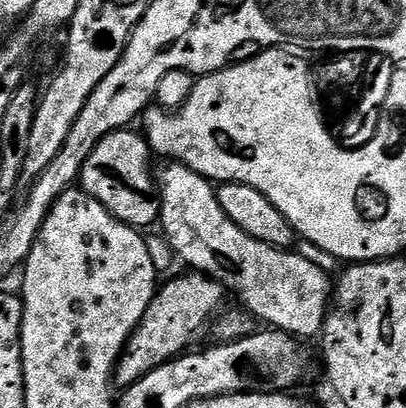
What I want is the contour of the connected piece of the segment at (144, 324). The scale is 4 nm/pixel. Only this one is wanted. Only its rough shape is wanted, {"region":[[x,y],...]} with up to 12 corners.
{"region":[[191,270],[156,291],[113,377],[120,389],[184,355],[223,285]]}

